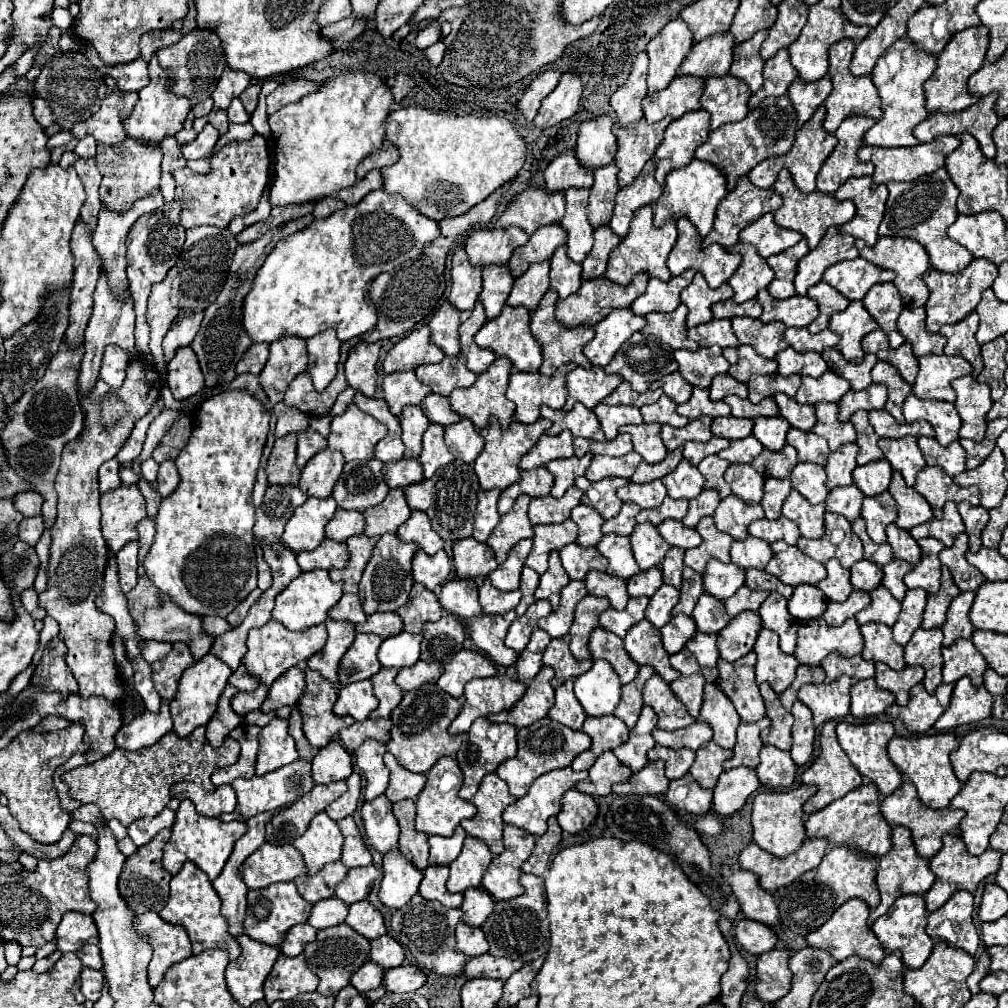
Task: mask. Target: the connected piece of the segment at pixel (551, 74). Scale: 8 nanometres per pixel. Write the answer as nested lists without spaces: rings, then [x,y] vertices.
[[[544,71],[544,73],[540,73],[540,75],[528,85],[524,97],[522,97],[522,99],[518,101],[518,105],[516,105],[518,111],[520,111],[528,121],[532,121],[532,119],[536,117],[542,99],[544,99],[548,93],[554,91],[554,87],[556,87],[558,81],[560,81],[560,75],[562,75],[560,71]]]

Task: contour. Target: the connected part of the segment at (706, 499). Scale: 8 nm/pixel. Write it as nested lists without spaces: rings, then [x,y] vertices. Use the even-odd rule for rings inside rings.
[[[704,489],[698,497],[694,497],[694,499],[690,501],[688,513],[686,513],[686,517],[682,519],[682,523],[684,523],[686,527],[696,527],[702,517],[714,513],[714,509],[718,507],[718,501],[720,501],[720,497],[718,497],[718,493],[716,493],[714,489],[708,489],[708,491]]]

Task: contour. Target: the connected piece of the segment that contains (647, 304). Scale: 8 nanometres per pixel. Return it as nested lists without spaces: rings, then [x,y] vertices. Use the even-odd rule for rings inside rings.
[[[690,269],[690,279],[686,275],[672,277],[668,283],[650,277],[646,291],[632,303],[632,311],[636,315],[646,315],[650,311],[660,311],[660,313],[670,313],[680,305],[680,291],[690,285],[694,277],[694,271]]]

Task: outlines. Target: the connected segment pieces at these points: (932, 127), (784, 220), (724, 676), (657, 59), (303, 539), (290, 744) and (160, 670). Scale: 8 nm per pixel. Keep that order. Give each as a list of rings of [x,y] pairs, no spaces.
[[[990,93],[982,97],[976,105],[962,109],[962,111],[952,111],[952,113],[940,113],[934,111],[930,113],[922,123],[914,127],[914,135],[918,141],[928,143],[938,135],[962,135],[970,133],[978,143],[982,153],[988,159],[996,157],[996,145],[992,141],[992,131],[998,125],[998,115],[994,111],[998,95]]]
[[[782,169],[782,171],[778,173],[778,179],[776,179],[776,183],[774,183],[774,189],[776,189],[778,195],[784,199],[782,207],[774,211],[776,223],[778,223],[780,227],[786,227],[786,229],[792,229],[792,231],[802,233],[802,235],[806,237],[810,249],[814,249],[814,247],[818,245],[818,241],[824,237],[824,233],[826,233],[828,227],[832,227],[832,225],[840,227],[840,225],[848,223],[848,221],[854,217],[854,213],[856,213],[856,207],[854,207],[852,201],[838,201],[838,199],[834,199],[834,195],[826,195],[826,193],[820,193],[820,191],[802,193],[802,191],[794,185],[792,175],[790,175],[788,169]]]
[[[754,651],[734,663],[718,659],[718,671],[720,671],[718,685],[730,697],[742,721],[758,721],[766,715],[764,701],[760,697],[758,683],[754,677],[754,665],[756,665]]]
[[[676,17],[672,19],[646,47],[650,55],[648,71],[648,95],[664,89],[676,77],[684,57],[692,49],[692,33],[688,25]]]
[[[308,497],[304,505],[300,505],[292,519],[286,523],[286,531],[282,535],[282,543],[294,553],[312,551],[324,539],[324,527],[334,517],[338,505],[334,497],[316,499]]]
[[[274,717],[266,727],[262,727],[258,743],[260,749],[258,749],[256,775],[266,775],[298,759],[296,743],[288,733],[288,719]]]
[[[172,643],[172,651],[164,659],[150,665],[152,683],[162,701],[170,703],[176,697],[180,677],[192,665],[194,665],[194,657],[186,643]]]

